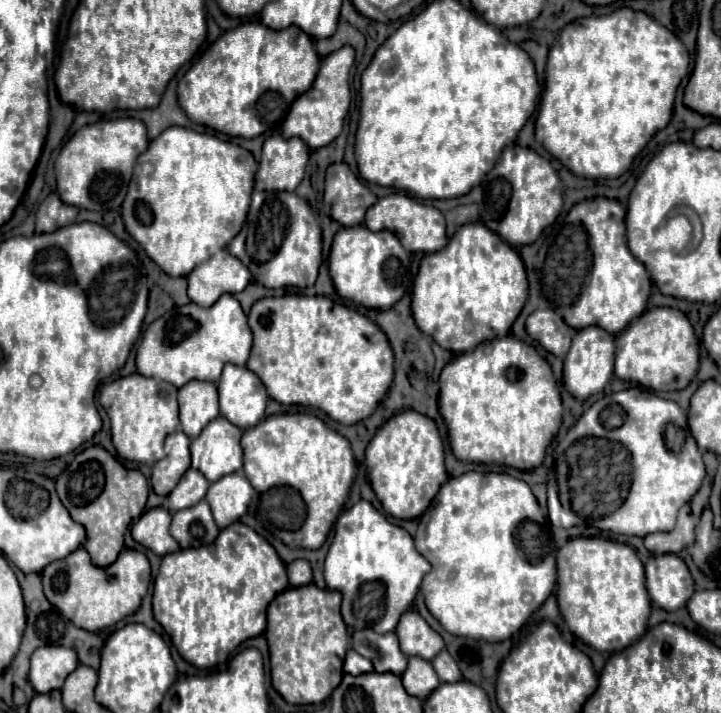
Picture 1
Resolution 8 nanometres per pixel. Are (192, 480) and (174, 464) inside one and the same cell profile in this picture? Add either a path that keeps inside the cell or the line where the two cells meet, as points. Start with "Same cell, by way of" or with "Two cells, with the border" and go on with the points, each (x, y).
Two cells, with the border (165, 497), (168, 494), (170, 494), (170, 492), (176, 487), (176, 484), (178, 484), (179, 479), (186, 473), (186, 470), (189, 470), (193, 465)

